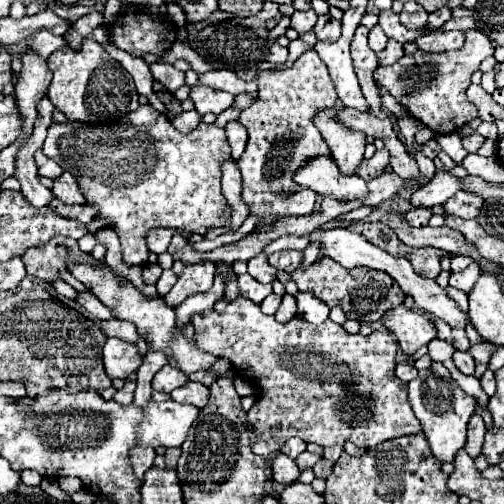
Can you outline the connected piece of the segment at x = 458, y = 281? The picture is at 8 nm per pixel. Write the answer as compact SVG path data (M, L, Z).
M472 262L466 270L462 270L462 272L450 276L450 286L468 294L468 292L472 292L472 288L474 288L478 276L480 276L480 266L478 266L476 262Z

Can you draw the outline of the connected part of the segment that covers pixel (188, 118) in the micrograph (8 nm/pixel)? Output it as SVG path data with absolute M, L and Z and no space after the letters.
M190 110L190 112L182 112L180 116L176 116L176 120L174 120L172 124L174 124L174 128L176 128L178 132L188 134L188 132L192 132L200 122L202 122L202 116L200 116L196 110Z

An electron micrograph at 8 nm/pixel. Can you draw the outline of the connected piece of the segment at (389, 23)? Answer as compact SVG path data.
M382 10L382 12L378 14L378 18L380 18L378 24L380 24L382 30L386 32L386 36L398 40L400 44L412 42L412 40L416 40L416 36L424 36L424 34L426 34L426 32L422 32L422 30L408 30L406 26L402 26L400 20L398 20L398 14L392 12L392 10Z

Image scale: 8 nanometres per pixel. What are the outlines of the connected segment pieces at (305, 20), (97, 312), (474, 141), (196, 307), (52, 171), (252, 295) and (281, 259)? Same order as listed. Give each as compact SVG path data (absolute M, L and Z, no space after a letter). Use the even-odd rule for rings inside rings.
M296 10L290 20L292 20L292 22L290 22L290 28L294 28L298 34L302 34L302 32L308 32L308 30L314 28L318 16L316 16L314 10L308 10L308 12L298 12L298 10Z
M78 292L76 302L80 306L84 306L90 314L94 314L98 320L112 320L114 318L112 312L110 312L110 308L106 308L92 292Z
M472 132L470 136L464 136L464 138L462 138L462 144L464 144L464 148L466 148L468 152L476 152L476 150L482 146L482 142L484 142L484 138L482 138L478 132Z
M216 276L214 286L206 294L202 294L202 296L190 296L188 300L184 300L180 306L174 308L176 310L176 318L186 324L186 322L190 322L192 314L204 312L204 310L212 310L216 300L220 300L222 296L224 296L224 278Z
M36 152L36 166L38 166L38 176L46 176L46 178L58 178L64 170L50 158L46 158L42 152Z
M242 274L238 278L238 286L240 286L240 294L252 300L254 304L260 304L268 294L272 294L272 284L262 284L254 280L250 274Z
M284 250L284 252L274 252L268 256L268 262L274 264L278 270L284 272L294 272L302 266L304 262L304 252L300 250Z

